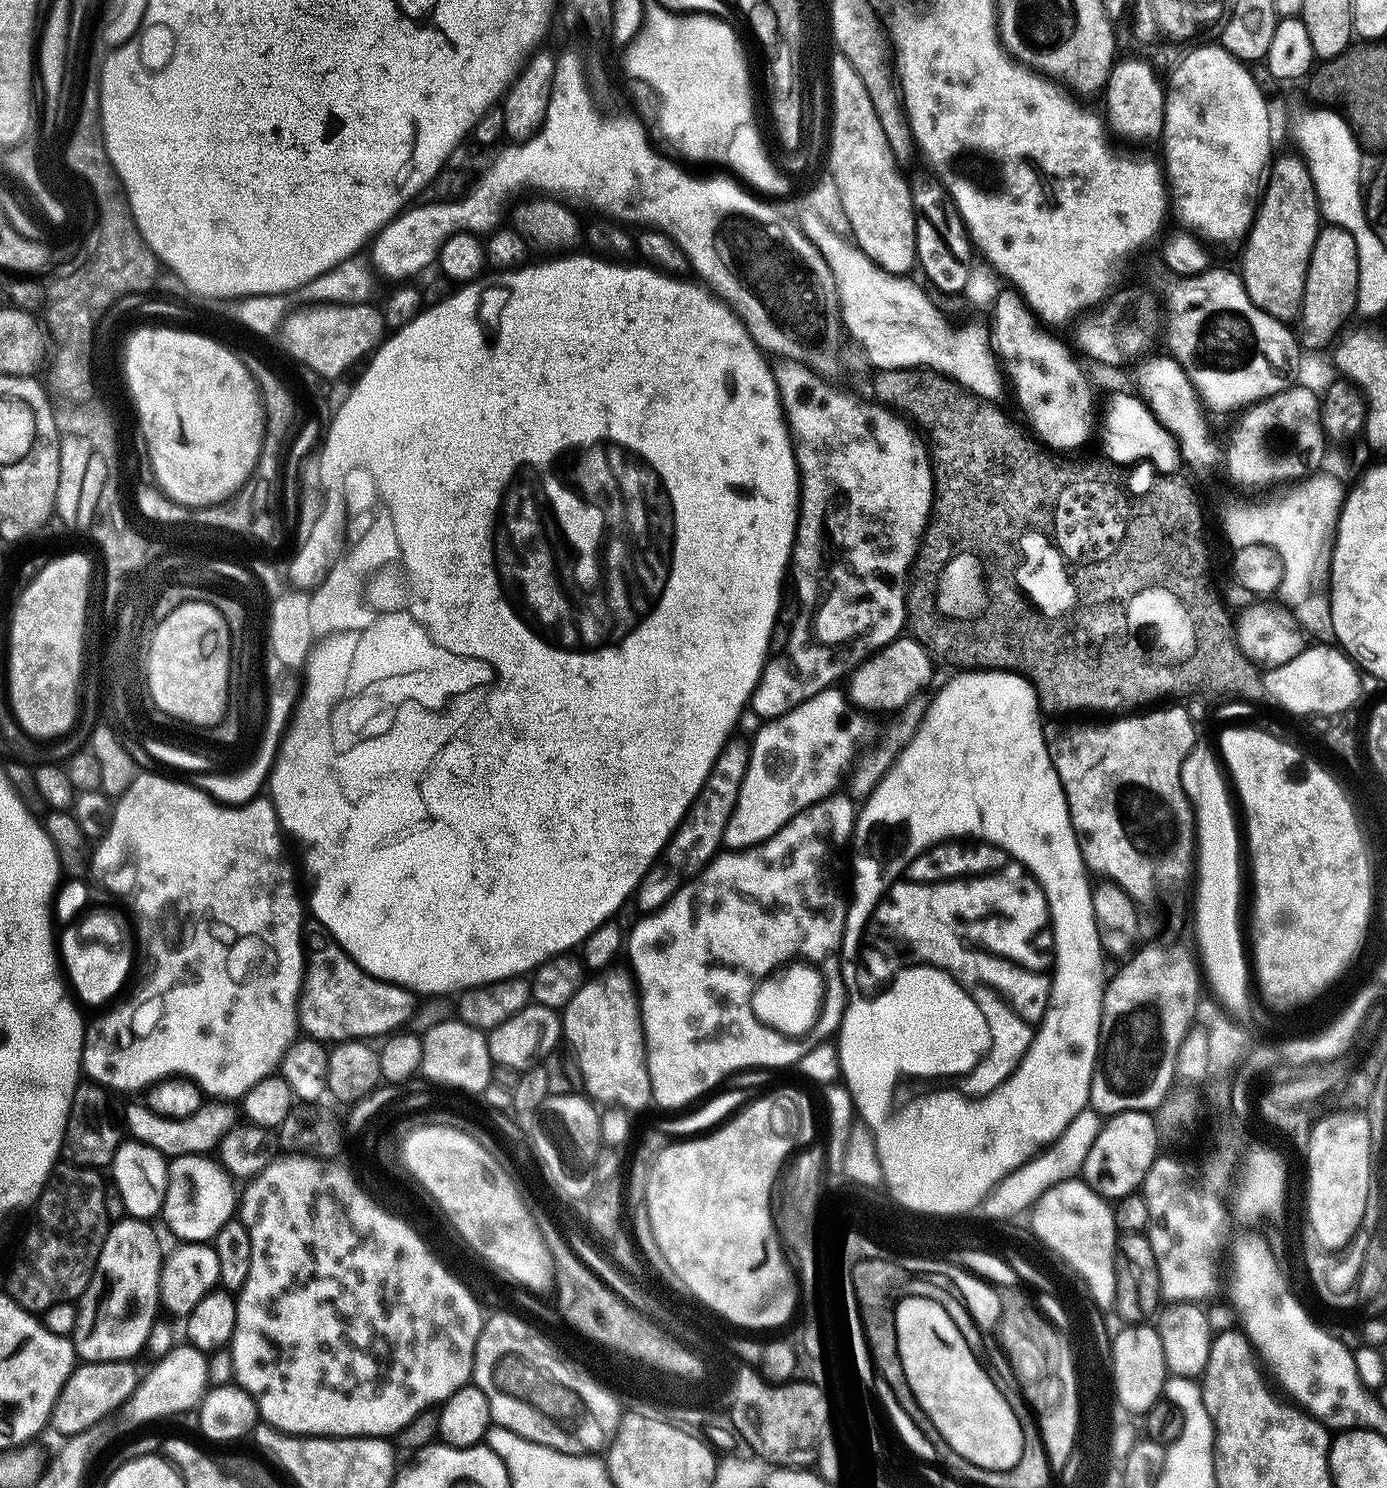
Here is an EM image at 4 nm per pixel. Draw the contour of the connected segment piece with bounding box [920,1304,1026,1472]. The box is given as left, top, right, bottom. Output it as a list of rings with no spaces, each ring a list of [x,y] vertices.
[[[924,1304],[924,1308],[920,1308],[920,1332],[924,1332],[924,1336],[920,1336],[920,1343],[924,1349],[922,1355],[925,1357],[925,1364],[934,1373],[940,1396],[943,1397],[944,1404],[947,1404],[948,1412],[954,1417],[954,1426],[947,1437],[949,1446],[962,1454],[963,1458],[968,1458],[970,1462],[985,1467],[986,1470],[1004,1472],[1015,1468],[1026,1456],[1026,1450],[1020,1444],[1020,1428],[1016,1428],[1016,1416],[1008,1412],[1008,1404],[1000,1400],[1000,1392],[996,1392],[996,1388],[988,1384],[988,1376],[984,1376],[984,1372],[980,1372],[980,1364],[972,1360],[972,1352],[968,1352],[968,1344],[960,1340],[960,1332],[952,1328],[952,1320],[948,1320],[948,1316],[944,1316],[944,1312],[936,1308],[936,1304]]]

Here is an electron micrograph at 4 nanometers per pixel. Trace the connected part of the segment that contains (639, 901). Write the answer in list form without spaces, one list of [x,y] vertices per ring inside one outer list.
[[[736,738],[729,739],[720,749],[718,758],[712,763],[710,774],[704,780],[702,790],[688,815],[677,826],[660,859],[644,875],[635,890],[634,903],[641,913],[657,912],[687,880],[700,873],[712,861],[712,857],[721,851],[726,822],[730,822],[730,814],[734,814],[738,790],[742,790],[742,778],[746,778],[749,751],[749,741]]]

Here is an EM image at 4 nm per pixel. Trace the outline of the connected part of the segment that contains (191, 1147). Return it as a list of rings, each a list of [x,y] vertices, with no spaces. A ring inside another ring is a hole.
[[[206,1102],[194,1114],[186,1118],[171,1120],[162,1114],[154,1114],[147,1103],[128,1104],[122,1112],[122,1128],[131,1139],[142,1142],[146,1146],[154,1146],[166,1158],[174,1156],[202,1156],[211,1153],[220,1140],[238,1124],[238,1112],[228,1102]]]

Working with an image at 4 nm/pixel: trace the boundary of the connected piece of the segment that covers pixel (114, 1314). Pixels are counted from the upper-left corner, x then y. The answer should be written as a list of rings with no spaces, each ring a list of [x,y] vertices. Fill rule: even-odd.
[[[125,1218],[109,1227],[94,1274],[78,1301],[74,1343],[81,1361],[132,1360],[145,1351],[151,1326],[158,1319],[156,1311],[162,1308],[160,1268],[165,1257],[152,1226],[146,1220]]]

